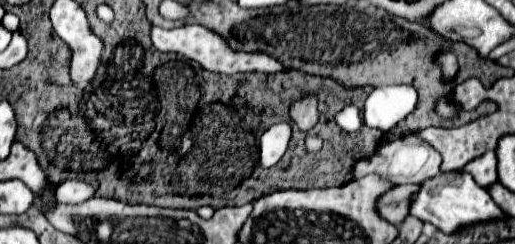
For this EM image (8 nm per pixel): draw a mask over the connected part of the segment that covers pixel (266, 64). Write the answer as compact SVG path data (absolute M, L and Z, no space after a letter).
M184 25L184 27L176 27L176 29L162 29L162 27L152 27L152 45L162 51L162 53L180 53L186 59L198 61L204 69L212 71L212 73L224 73L224 75L236 75L236 73L250 73L250 71L258 71L258 73L278 73L278 71L286 71L284 65L280 65L280 61L276 61L274 57L268 57L266 53L236 53L232 49L228 49L226 41L210 31L204 29L202 25Z

